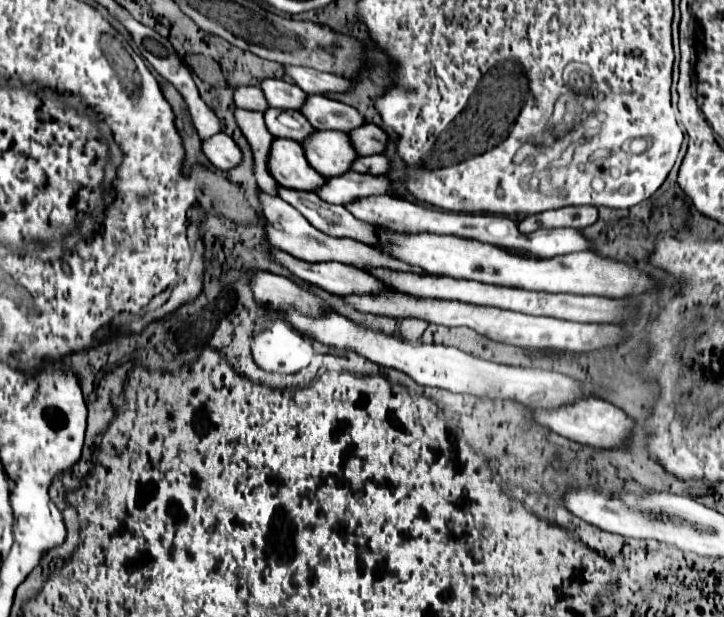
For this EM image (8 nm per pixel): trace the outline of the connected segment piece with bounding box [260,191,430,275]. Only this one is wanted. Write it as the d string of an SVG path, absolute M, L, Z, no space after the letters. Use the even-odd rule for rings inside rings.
M260 191L260 201L264 207L264 217L268 221L268 239L274 247L294 255L296 259L308 261L308 263L322 263L322 261L338 261L344 265L352 265L352 267L360 267L362 271L368 269L390 269L390 271L404 271L404 273L416 273L416 275L430 275L428 271L424 271L422 267L416 265L408 265L400 259L394 259L392 255L378 251L370 245L352 241L352 239L334 239L322 231L314 231L314 227L304 219L304 215L300 211L296 211L294 207L290 207L286 201L282 201L280 197L272 197Z

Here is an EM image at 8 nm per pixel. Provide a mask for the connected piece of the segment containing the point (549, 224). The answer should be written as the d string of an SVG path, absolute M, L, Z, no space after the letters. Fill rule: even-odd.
M572 205L572 207L564 207L556 211L528 215L518 223L518 227L522 233L530 233L540 227L544 229L554 229L554 227L584 229L588 225L594 225L596 219L598 219L598 209L594 205Z

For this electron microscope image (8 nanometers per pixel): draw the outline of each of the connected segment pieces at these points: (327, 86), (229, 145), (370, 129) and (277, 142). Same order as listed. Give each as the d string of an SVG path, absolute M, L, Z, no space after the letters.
M286 67L286 73L296 81L300 89L304 89L308 95L324 95L324 93L348 93L352 89L352 83L344 77L314 71L308 67Z
M226 133L214 135L214 139L202 141L202 151L220 171L230 171L242 163L242 151Z
M366 123L358 131L350 131L350 139L360 155L378 155L386 151L388 135L374 123Z
M274 139L268 169L282 187L294 191L316 191L326 183L306 161L302 145L292 139Z

